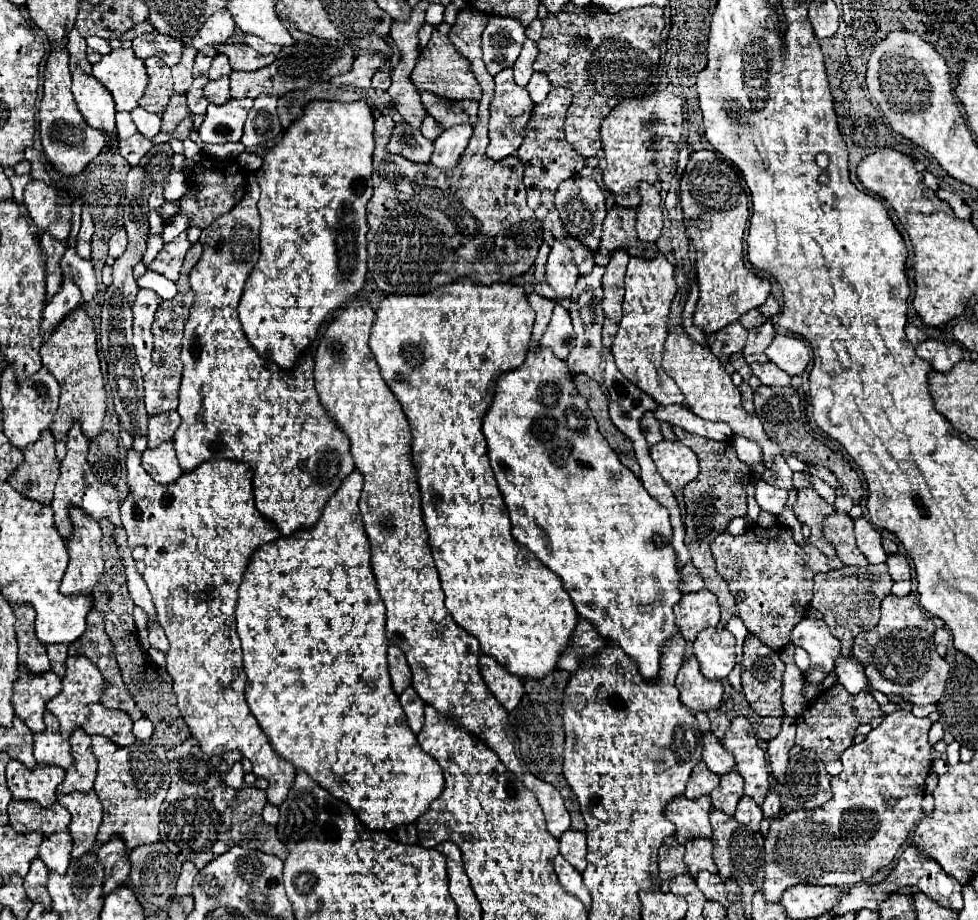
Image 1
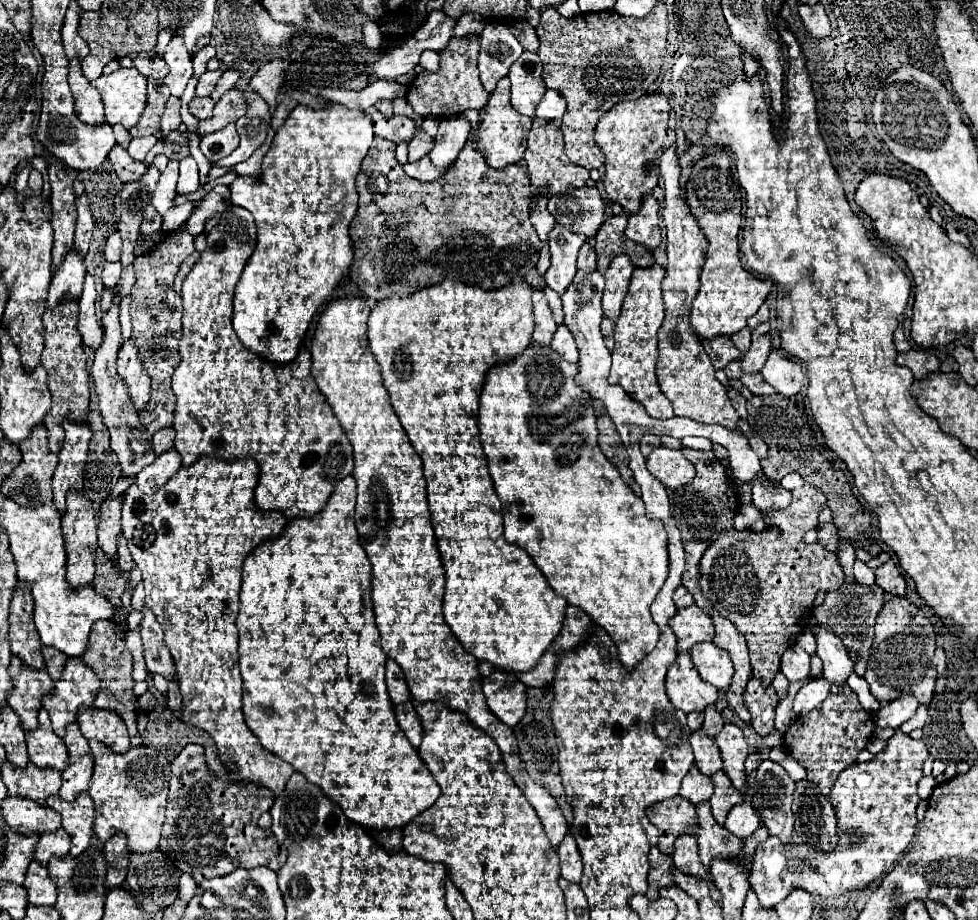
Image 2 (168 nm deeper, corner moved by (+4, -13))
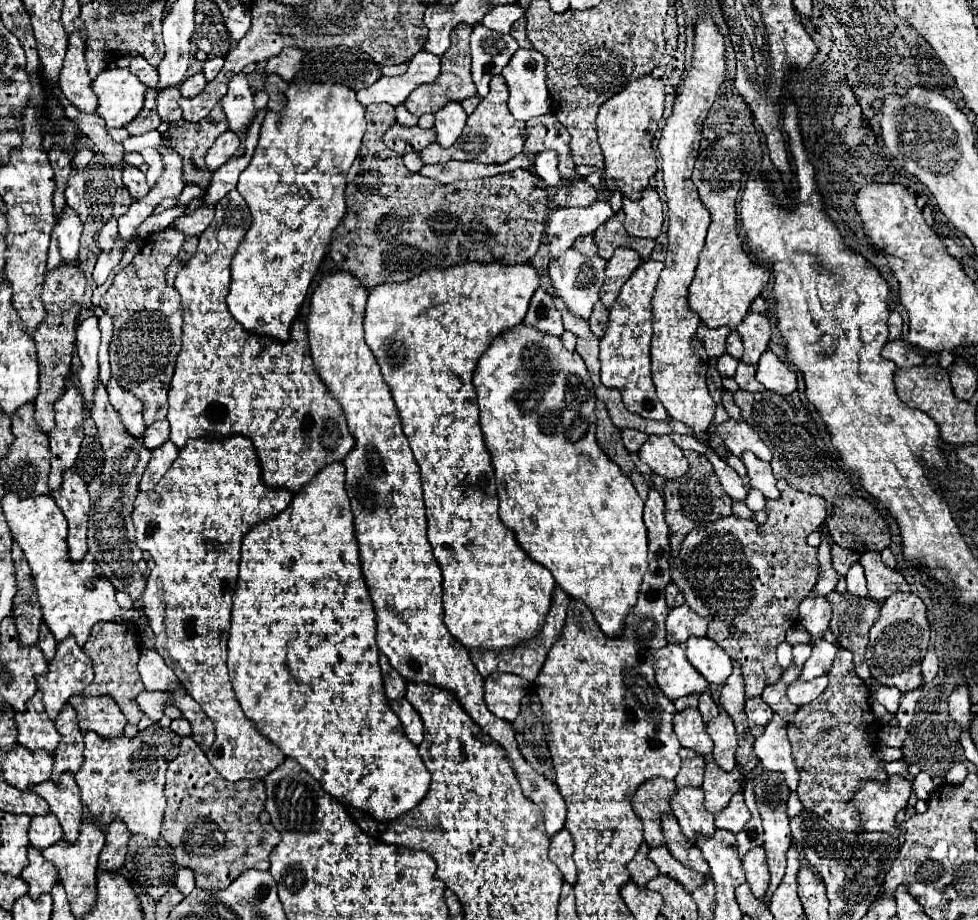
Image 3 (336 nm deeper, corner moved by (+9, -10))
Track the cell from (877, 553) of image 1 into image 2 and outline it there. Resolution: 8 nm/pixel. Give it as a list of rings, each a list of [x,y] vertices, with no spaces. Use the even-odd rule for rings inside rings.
[[[862,560],[854,562],[854,576],[860,584],[874,584],[874,570],[870,570]]]

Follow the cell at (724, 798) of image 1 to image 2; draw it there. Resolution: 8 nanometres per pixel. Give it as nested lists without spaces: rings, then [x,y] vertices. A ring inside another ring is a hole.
[[[724,772],[714,774],[712,776],[712,784],[714,784],[714,794],[710,798],[712,816],[716,818],[718,824],[724,824],[730,808],[742,802],[742,794],[738,790],[734,790],[730,778],[726,778]]]

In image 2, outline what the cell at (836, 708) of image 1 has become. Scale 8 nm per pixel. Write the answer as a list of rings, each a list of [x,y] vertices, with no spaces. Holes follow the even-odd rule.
[[[832,686],[828,698],[822,706],[812,712],[798,716],[784,734],[786,750],[806,768],[806,778],[812,780],[824,796],[830,794],[830,788],[836,776],[850,764],[856,762],[858,752],[866,746],[874,732],[874,718],[866,712],[850,686]]]

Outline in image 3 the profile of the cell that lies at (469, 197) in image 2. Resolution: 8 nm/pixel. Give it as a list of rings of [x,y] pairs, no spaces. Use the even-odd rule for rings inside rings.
[[[369,105],[367,107],[367,131],[365,131],[365,137],[363,137],[363,143],[361,143],[361,149],[359,149],[359,155],[357,159],[353,161],[351,169],[349,169],[349,175],[347,175],[347,191],[345,191],[345,203],[347,203],[347,213],[345,217],[341,219],[339,223],[339,233],[337,233],[337,227],[333,231],[333,237],[331,237],[331,245],[329,245],[329,255],[331,259],[335,261],[335,265],[343,271],[349,271],[353,273],[361,285],[365,285],[367,289],[373,289],[377,285],[383,285],[383,283],[389,283],[389,281],[407,281],[419,273],[423,273],[425,269],[429,267],[449,267],[453,263],[459,263],[459,261],[481,261],[481,263],[491,263],[491,261],[501,261],[501,263],[509,263],[509,265],[517,265],[517,263],[525,263],[529,261],[539,245],[541,245],[541,239],[545,235],[545,227],[547,227],[547,203],[549,203],[549,191],[545,189],[547,185],[543,183],[541,177],[535,177],[533,173],[529,171],[513,171],[509,175],[497,175],[493,179],[481,179],[481,181],[469,181],[469,183],[463,183],[463,185],[447,185],[435,181],[434,179],[419,175],[419,173],[411,173],[405,165],[403,165],[403,159],[391,151],[385,143],[383,143],[383,133],[395,123],[395,109],[389,107],[389,105]]]

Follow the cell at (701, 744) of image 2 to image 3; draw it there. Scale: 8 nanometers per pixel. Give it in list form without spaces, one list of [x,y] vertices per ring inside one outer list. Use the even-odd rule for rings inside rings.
[[[693,707],[685,711],[677,711],[673,717],[673,729],[681,741],[681,747],[693,749],[699,755],[709,755],[711,753],[711,737],[705,731],[705,723],[701,719],[701,713]]]

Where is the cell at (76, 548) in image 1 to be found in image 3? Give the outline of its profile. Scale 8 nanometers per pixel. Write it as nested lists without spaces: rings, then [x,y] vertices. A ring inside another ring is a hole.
[[[67,469],[63,473],[63,483],[57,491],[51,491],[51,497],[59,503],[67,523],[69,523],[69,555],[73,561],[81,561],[88,551],[87,531],[89,520],[89,493],[85,481]]]

